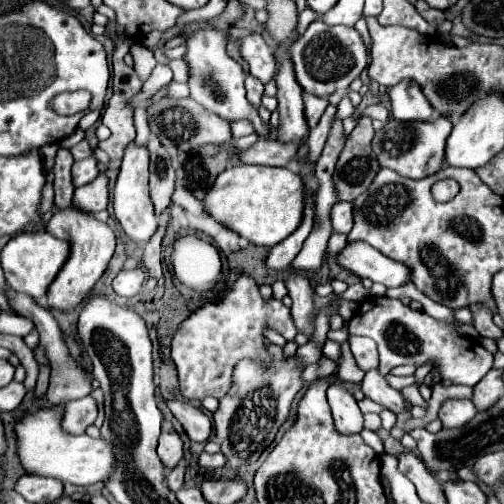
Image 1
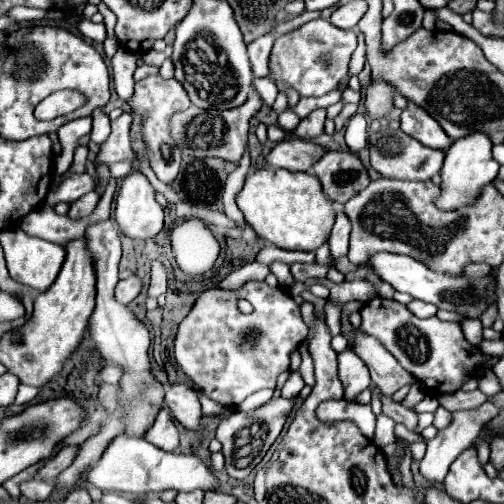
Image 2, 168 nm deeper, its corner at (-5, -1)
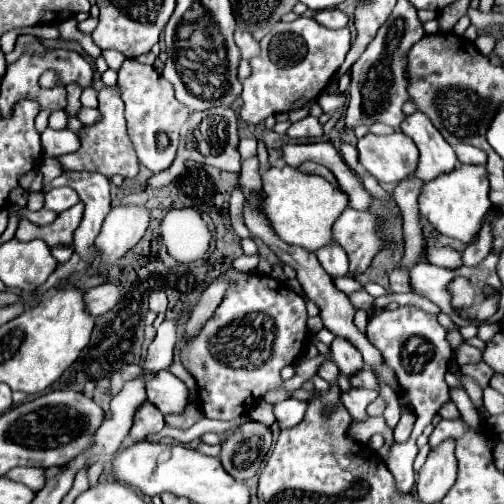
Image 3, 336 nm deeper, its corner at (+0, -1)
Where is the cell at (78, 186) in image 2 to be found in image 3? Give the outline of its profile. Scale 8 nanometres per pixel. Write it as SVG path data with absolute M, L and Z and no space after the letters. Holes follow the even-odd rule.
M53 188L45 194L45 204L43 208L47 210L53 210L53 212L63 212L71 206L75 206L79 202L79 196L73 188Z

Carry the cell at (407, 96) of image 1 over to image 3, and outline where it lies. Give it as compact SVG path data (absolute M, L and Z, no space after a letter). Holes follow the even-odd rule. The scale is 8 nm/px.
M423 112L407 116L401 124L401 130L419 148L419 164L413 172L413 178L419 178L423 184L427 184L457 166L457 156L453 148L445 142L445 138L431 124L431 120L423 116Z

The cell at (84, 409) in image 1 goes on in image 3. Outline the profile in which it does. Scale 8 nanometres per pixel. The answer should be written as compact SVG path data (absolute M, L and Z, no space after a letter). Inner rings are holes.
M13 468L11 472L7 472L5 478L21 482L27 488L31 488L33 492L39 492L43 488L43 480L45 480L43 468Z

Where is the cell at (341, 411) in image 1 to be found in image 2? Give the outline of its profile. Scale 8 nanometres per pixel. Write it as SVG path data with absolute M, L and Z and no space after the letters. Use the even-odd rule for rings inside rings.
M352 350L340 352L338 362L340 362L338 374L340 374L340 380L344 384L344 400L356 402L358 394L370 386L368 368Z

